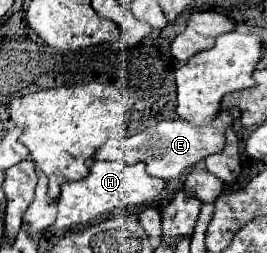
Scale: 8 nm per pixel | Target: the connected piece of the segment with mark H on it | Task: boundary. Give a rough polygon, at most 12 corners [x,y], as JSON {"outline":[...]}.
{"outline":[[95,160],[65,180],[51,230],[87,224],[163,192],[143,162]]}

